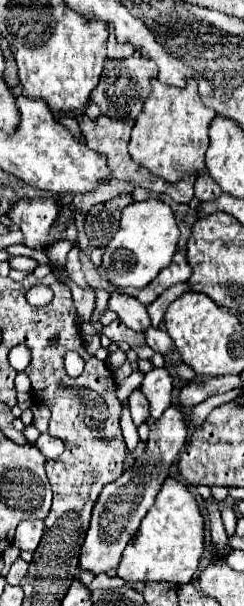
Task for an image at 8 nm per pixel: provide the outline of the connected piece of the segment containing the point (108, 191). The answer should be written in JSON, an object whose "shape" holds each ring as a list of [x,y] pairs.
{"shape":[[[81,113],[77,117],[77,123],[81,127],[81,133],[85,135],[87,139],[87,147],[93,149],[93,151],[101,151],[107,155],[107,163],[113,171],[113,179],[109,179],[109,183],[101,183],[101,187],[97,187],[97,191],[91,191],[91,195],[77,195],[73,199],[73,205],[67,205],[67,207],[61,207],[63,211],[63,217],[61,219],[71,219],[73,221],[73,207],[81,209],[83,213],[87,213],[95,203],[101,203],[101,201],[109,201],[113,197],[119,197],[123,193],[131,193],[135,187],[145,187],[149,191],[157,191],[157,193],[165,193],[169,195],[173,201],[177,203],[189,203],[193,199],[193,183],[197,179],[197,175],[185,175],[181,177],[177,183],[169,183],[157,175],[153,175],[149,169],[137,165],[129,151],[127,151],[127,145],[129,145],[129,135],[131,135],[131,129],[133,129],[133,119],[131,117],[123,117],[123,119],[113,119],[113,117],[107,117],[107,115],[101,115],[97,119],[89,119],[85,113]]]}

